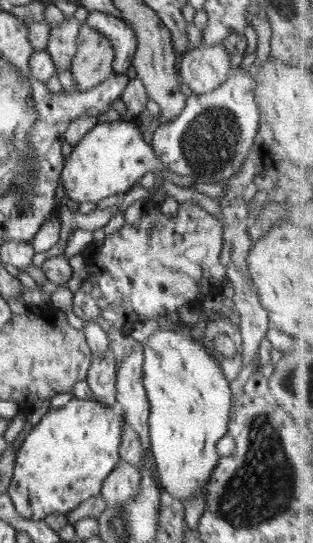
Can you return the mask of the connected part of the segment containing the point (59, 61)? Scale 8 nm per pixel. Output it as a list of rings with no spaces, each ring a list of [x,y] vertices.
[[[65,17],[59,27],[50,24],[50,35],[46,51],[51,55],[57,69],[70,72],[71,61],[75,56],[78,44],[77,37],[80,31],[79,21],[74,17]]]

